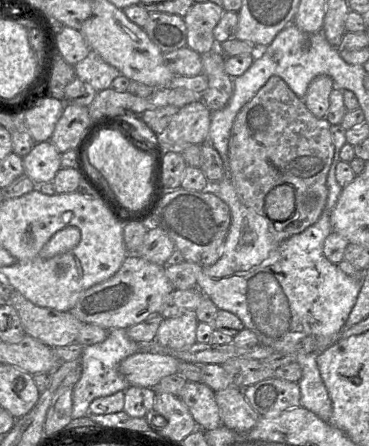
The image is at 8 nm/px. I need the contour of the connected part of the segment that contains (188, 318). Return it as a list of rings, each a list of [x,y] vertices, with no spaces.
[[[195,311],[164,319],[158,328],[155,341],[170,349],[190,347],[197,342],[198,322]]]

